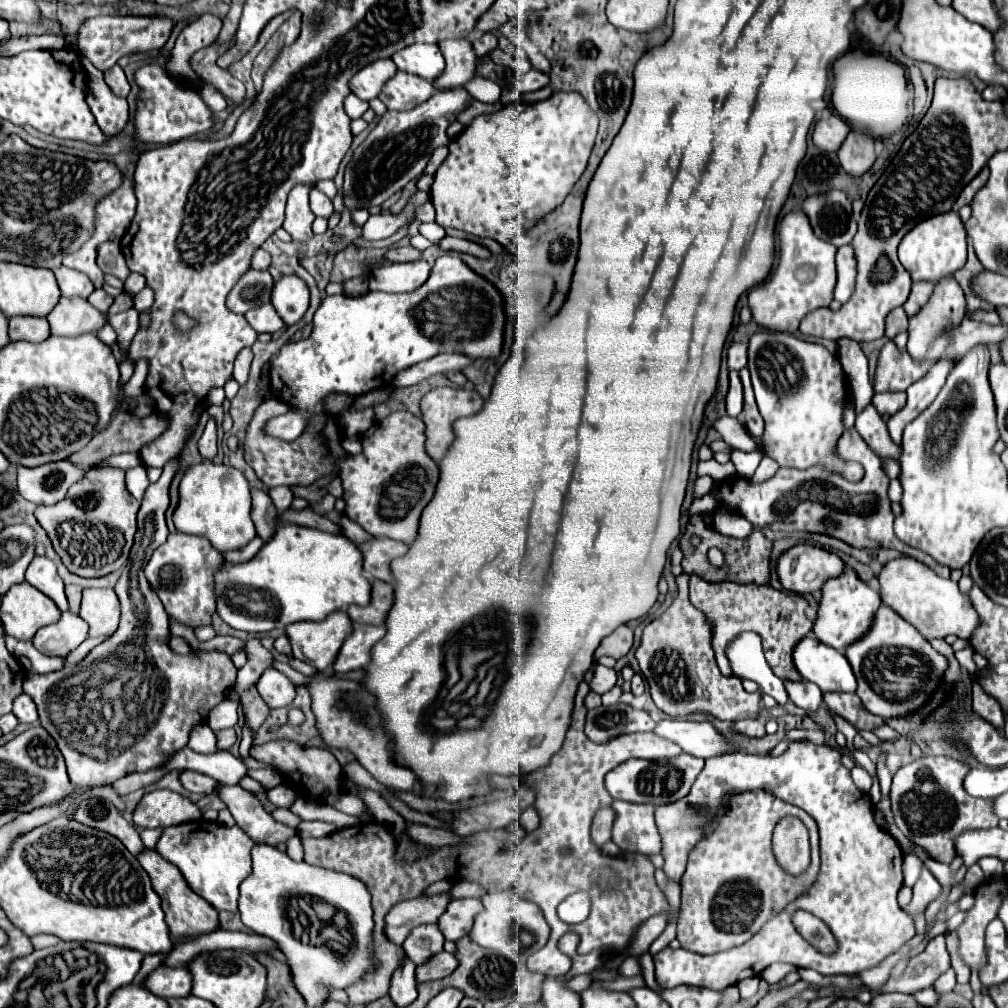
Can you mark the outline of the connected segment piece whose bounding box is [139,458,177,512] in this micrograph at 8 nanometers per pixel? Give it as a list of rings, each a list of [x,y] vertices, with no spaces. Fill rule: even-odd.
[[[177,458],[165,464],[163,476],[159,478],[159,482],[147,488],[139,512],[165,512],[169,508],[169,484],[173,480],[175,468],[177,468]]]

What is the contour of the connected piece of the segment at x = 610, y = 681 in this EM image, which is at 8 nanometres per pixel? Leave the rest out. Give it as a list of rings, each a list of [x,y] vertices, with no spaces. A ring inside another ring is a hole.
[[[597,666],[593,680],[591,680],[591,690],[597,694],[605,694],[609,692],[613,686],[617,684],[617,672],[605,666]]]

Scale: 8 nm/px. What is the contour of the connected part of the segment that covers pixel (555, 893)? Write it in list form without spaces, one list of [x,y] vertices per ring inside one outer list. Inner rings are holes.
[[[581,684],[575,696],[573,722],[565,736],[563,748],[551,758],[547,766],[523,778],[527,786],[537,790],[537,800],[533,806],[541,816],[541,826],[535,832],[527,834],[523,840],[515,840],[515,836],[509,834],[507,830],[485,830],[475,836],[469,836],[467,844],[461,844],[455,848],[451,846],[433,848],[433,854],[429,858],[417,860],[413,864],[399,864],[395,862],[397,838],[387,826],[379,822],[357,824],[357,826],[339,830],[335,834],[329,834],[325,838],[303,838],[305,862],[309,862],[311,866],[331,868],[335,872],[349,874],[361,880],[371,894],[371,904],[375,910],[373,954],[377,954],[375,958],[379,960],[379,966],[371,976],[367,974],[365,980],[353,984],[347,990],[351,1004],[369,1004],[373,1000],[379,1000],[381,996],[387,996],[389,980],[393,972],[401,968],[401,964],[407,958],[405,950],[389,942],[389,938],[385,936],[385,914],[397,902],[423,896],[427,886],[443,878],[451,878],[451,876],[459,878],[461,874],[461,880],[477,880],[489,892],[505,890],[511,886],[511,888],[517,888],[519,896],[535,902],[543,910],[545,920],[551,926],[551,938],[541,950],[537,950],[527,958],[527,966],[529,970],[541,972],[547,976],[565,976],[571,968],[571,958],[557,948],[559,938],[567,932],[575,932],[581,938],[577,946],[577,954],[587,954],[595,948],[615,954],[629,942],[635,926],[639,926],[641,922],[645,922],[647,918],[659,912],[665,912],[667,916],[671,916],[671,908],[663,892],[655,884],[653,864],[641,854],[623,856],[623,858],[603,856],[599,848],[591,842],[589,830],[593,822],[593,804],[613,802],[604,782],[605,774],[609,770],[613,770],[615,766],[619,766],[629,758],[659,760],[659,758],[679,756],[681,748],[677,748],[677,744],[673,744],[671,740],[665,740],[653,732],[625,734],[607,744],[591,742],[583,732],[585,714],[587,714],[583,700],[587,692],[589,692],[589,686]],[[563,848],[571,848],[571,854],[561,854]],[[577,890],[585,890],[591,896],[591,914],[581,924],[565,924],[557,918],[555,910],[559,902],[563,902],[569,894]]]

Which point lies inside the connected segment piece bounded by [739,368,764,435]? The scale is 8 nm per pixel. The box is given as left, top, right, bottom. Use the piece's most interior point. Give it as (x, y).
(752, 419)

